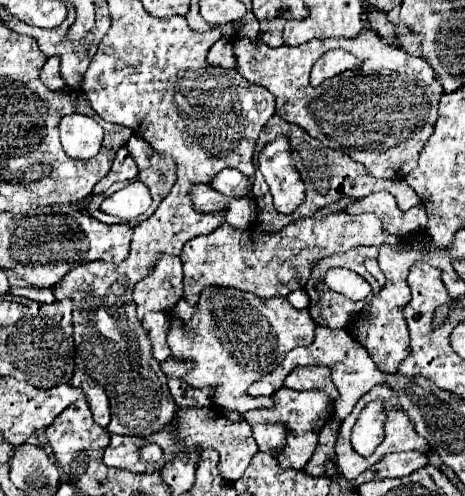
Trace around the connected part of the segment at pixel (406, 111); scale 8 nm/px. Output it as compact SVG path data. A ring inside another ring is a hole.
M364 27L354 39L312 39L298 47L282 45L278 49L266 47L262 39L242 37L234 43L238 55L236 71L250 83L262 85L276 97L276 115L288 123L300 125L310 137L322 141L330 149L346 153L350 159L362 163L374 177L380 179L404 179L412 169L418 167L418 155L434 131L438 117L438 101L444 95L442 83L436 79L434 69L422 59L412 57L398 47L386 47L378 41L378 35ZM344 49L362 59L362 67L354 71L344 71L336 79L324 81L322 87L310 87L310 69L326 51Z

